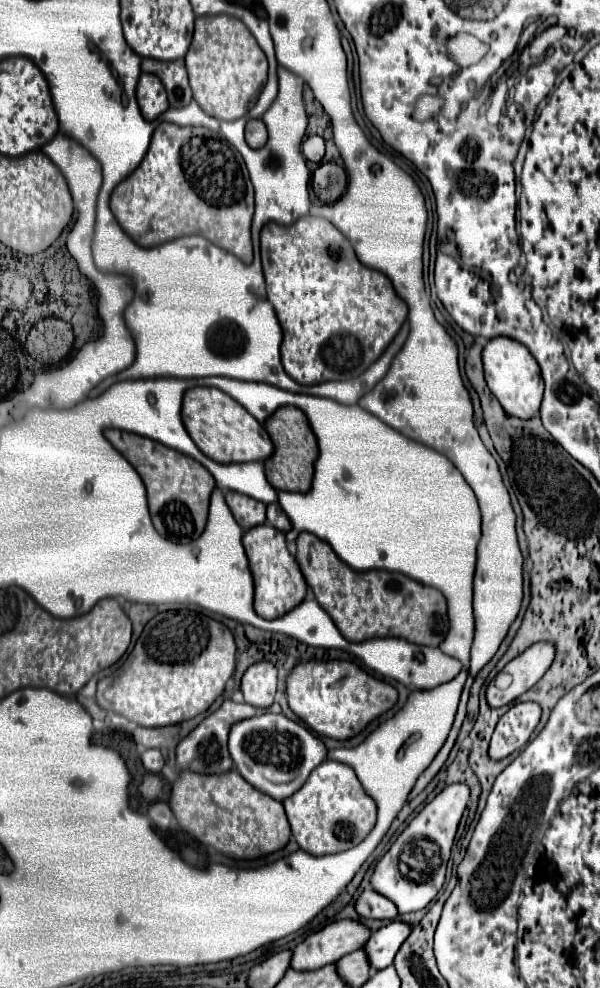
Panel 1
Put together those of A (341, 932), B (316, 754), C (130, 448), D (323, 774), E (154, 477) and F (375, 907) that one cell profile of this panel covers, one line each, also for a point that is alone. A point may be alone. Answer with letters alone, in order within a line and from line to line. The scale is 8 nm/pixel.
A
B
C E
D
F

